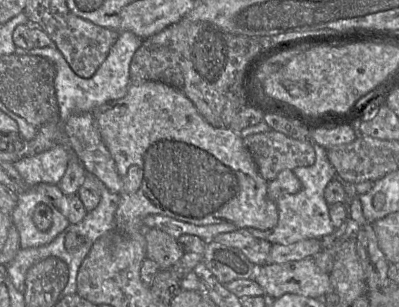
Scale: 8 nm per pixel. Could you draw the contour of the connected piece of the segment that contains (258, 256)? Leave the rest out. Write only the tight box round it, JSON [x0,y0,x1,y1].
[213,231,272,267]

